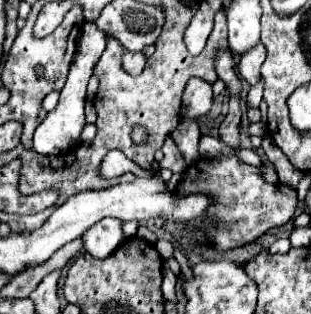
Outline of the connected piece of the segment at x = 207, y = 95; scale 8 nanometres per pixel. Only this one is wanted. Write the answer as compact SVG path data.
M190 79L184 89L182 101L182 115L200 119L212 107L212 85L202 79Z

